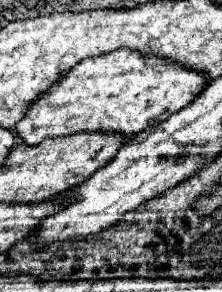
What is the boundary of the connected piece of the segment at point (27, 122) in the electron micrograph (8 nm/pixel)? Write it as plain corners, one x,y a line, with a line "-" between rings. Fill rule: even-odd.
116,50
104,56
88,58
76,64
56,82
48,94
40,96
16,124
18,136
36,146
44,138
60,138
76,132
110,132
134,138
140,130
166,120
186,104
190,104
206,86
204,72
188,70
166,58
146,56
134,50

